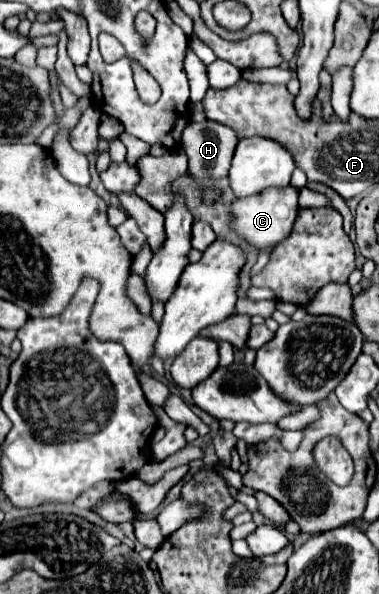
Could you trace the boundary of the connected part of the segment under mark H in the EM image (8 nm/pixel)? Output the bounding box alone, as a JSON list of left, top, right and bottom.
[182,121,236,181]

